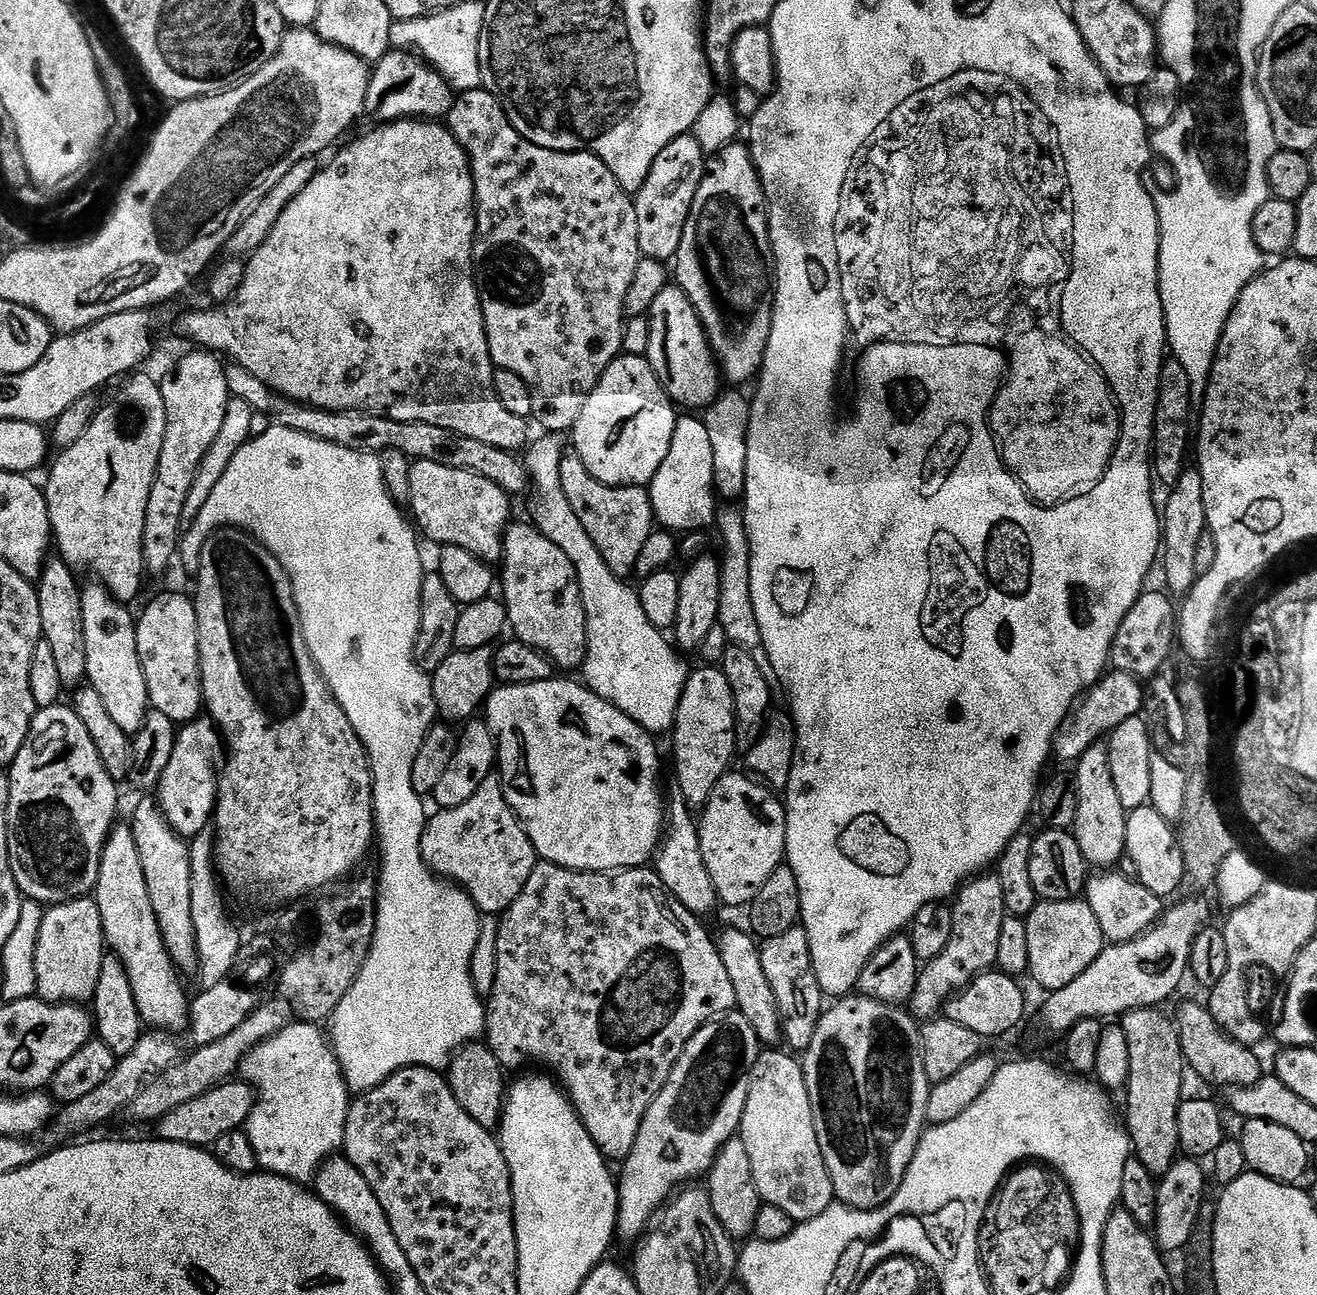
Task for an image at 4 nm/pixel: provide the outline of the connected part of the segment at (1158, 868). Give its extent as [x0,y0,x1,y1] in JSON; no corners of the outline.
[1126,803,1184,898]

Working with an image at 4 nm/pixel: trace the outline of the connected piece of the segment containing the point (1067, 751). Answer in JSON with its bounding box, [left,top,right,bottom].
[1052,670,1146,762]

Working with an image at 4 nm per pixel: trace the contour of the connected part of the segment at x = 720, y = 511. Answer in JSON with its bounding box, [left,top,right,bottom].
[716,504,763,654]

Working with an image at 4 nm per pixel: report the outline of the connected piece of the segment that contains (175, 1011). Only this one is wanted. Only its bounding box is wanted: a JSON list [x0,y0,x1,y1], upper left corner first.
[94,823,190,1034]

